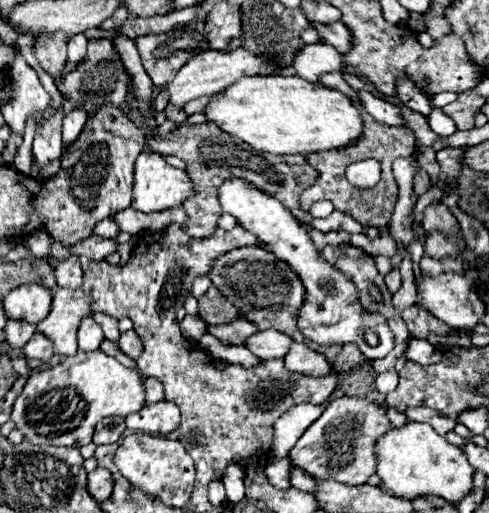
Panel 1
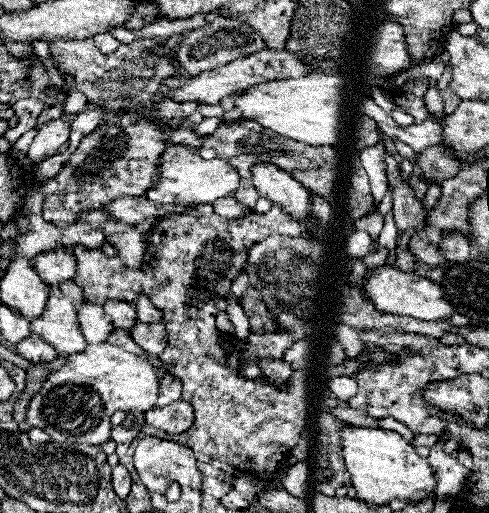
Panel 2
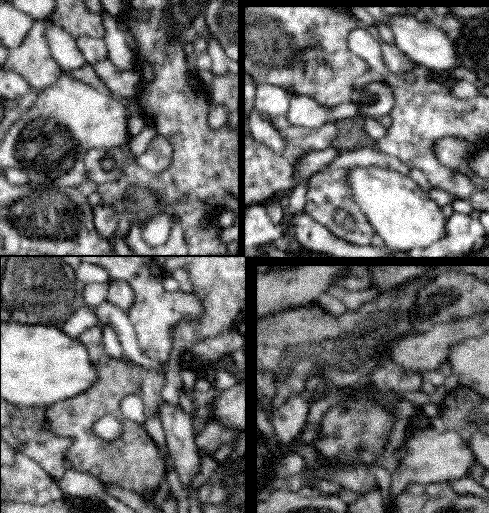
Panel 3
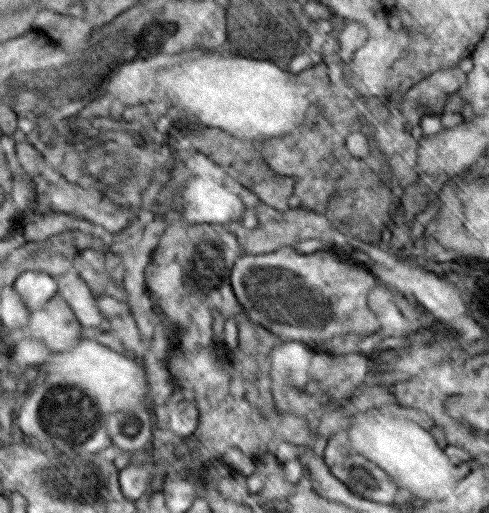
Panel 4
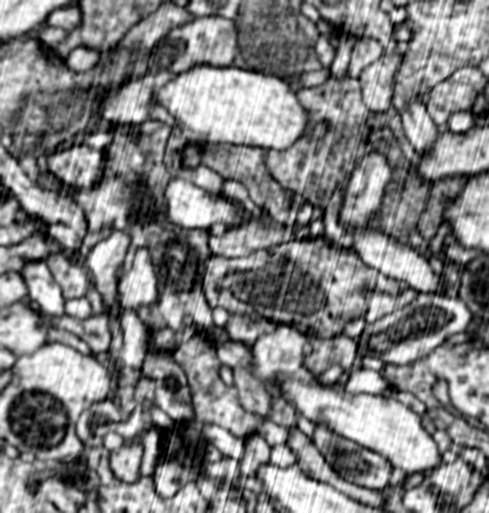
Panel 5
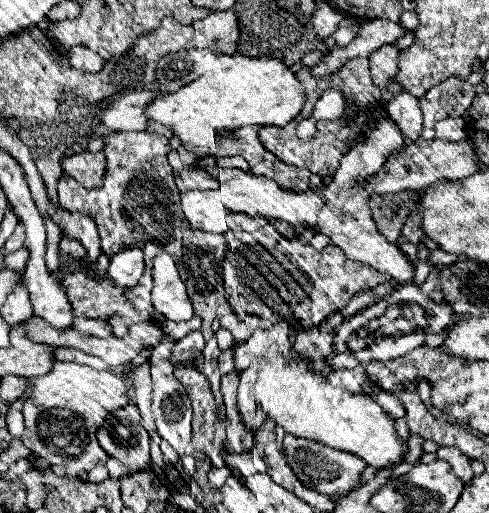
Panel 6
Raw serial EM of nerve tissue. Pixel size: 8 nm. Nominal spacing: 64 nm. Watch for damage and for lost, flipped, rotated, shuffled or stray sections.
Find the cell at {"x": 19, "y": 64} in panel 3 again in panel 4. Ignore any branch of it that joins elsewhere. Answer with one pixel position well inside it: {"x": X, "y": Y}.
{"x": 57, "y": 326}

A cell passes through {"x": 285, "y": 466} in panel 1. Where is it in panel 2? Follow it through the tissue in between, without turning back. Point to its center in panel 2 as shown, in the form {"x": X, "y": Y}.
{"x": 298, "y": 481}

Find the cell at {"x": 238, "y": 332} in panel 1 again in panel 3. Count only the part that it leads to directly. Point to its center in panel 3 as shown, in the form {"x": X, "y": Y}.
{"x": 232, "y": 92}

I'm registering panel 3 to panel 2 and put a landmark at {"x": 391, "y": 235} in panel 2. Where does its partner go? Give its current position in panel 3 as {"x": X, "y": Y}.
{"x": 174, "y": 498}

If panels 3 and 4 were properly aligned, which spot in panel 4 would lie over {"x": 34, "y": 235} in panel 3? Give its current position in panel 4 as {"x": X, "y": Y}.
{"x": 60, "y": 499}

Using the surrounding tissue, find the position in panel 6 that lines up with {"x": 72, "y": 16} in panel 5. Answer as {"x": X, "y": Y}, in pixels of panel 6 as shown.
{"x": 78, "y": 10}

